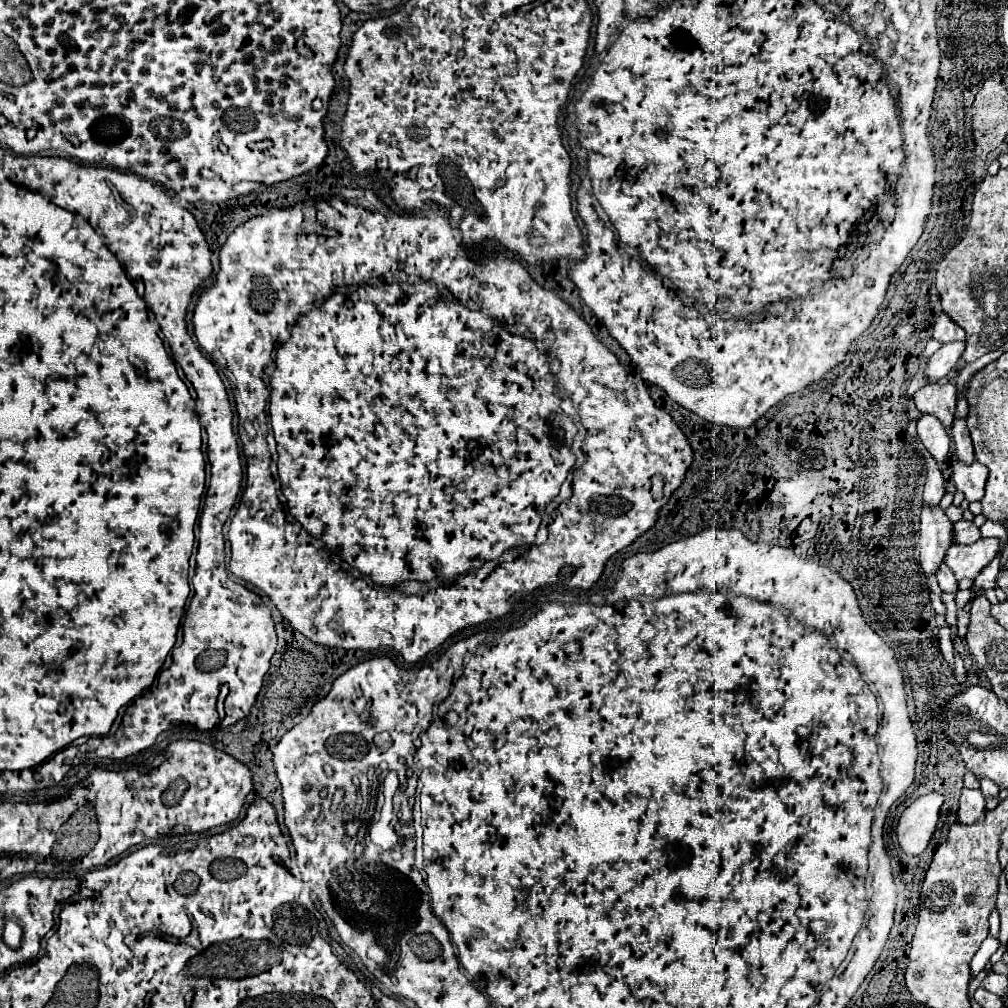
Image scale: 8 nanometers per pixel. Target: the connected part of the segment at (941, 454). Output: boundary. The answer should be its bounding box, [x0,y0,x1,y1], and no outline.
[917,414,949,464]

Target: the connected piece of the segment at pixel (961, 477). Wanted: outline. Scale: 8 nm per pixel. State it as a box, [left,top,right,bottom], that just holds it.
[953,462,989,502]

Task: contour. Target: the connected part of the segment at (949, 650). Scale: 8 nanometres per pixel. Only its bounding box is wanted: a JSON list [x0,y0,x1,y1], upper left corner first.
[939,626,954,669]

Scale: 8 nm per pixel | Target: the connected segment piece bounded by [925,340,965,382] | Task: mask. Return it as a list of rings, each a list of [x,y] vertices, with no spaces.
[[[949,342],[949,344],[943,344],[931,358],[929,358],[929,364],[927,364],[927,370],[925,370],[925,374],[927,374],[927,378],[931,380],[931,382],[937,382],[939,378],[943,378],[943,376],[947,376],[953,368],[955,368],[955,364],[957,364],[957,360],[961,358],[961,354],[965,352],[965,342]]]

